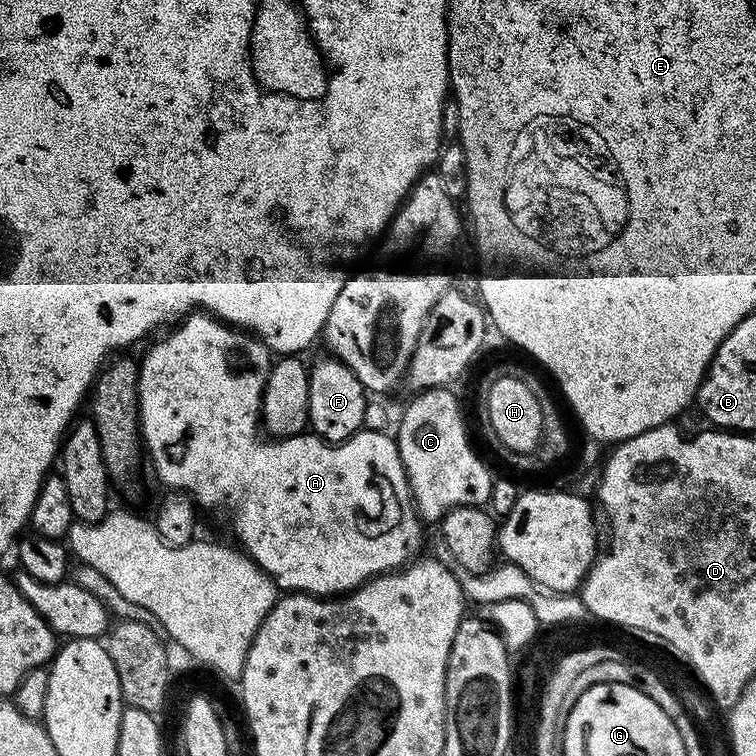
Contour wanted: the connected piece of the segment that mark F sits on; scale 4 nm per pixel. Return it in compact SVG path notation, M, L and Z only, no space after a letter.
M333 356L325 357L316 363L312 362L309 369L309 429L325 443L340 444L361 431L364 425L368 392L349 367Z

